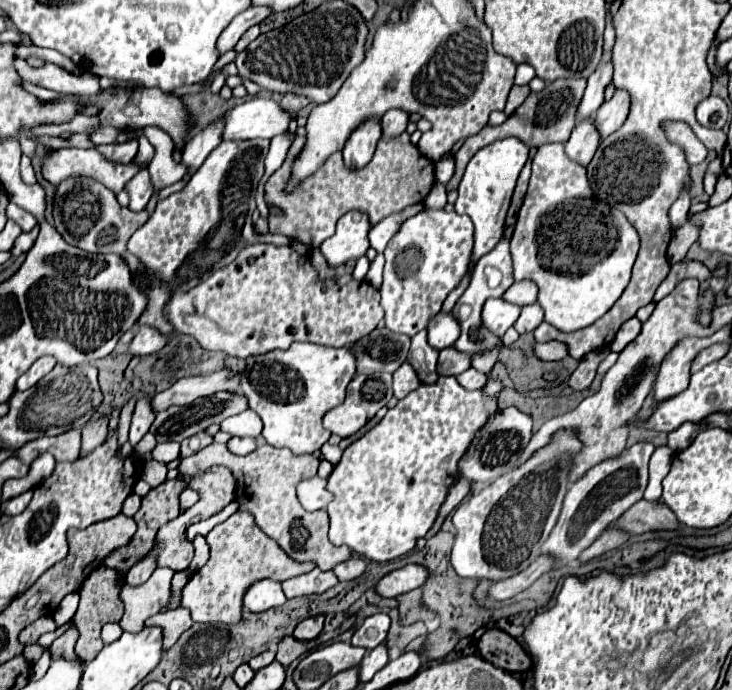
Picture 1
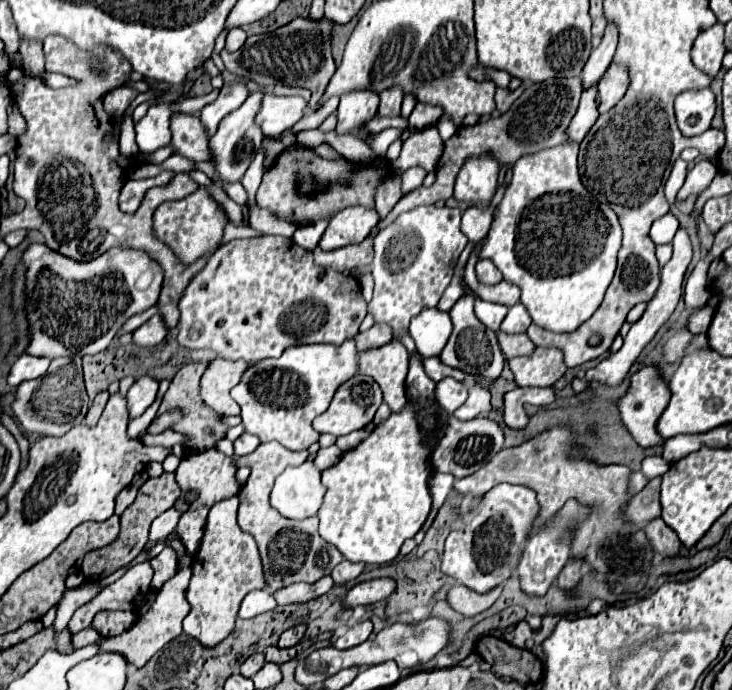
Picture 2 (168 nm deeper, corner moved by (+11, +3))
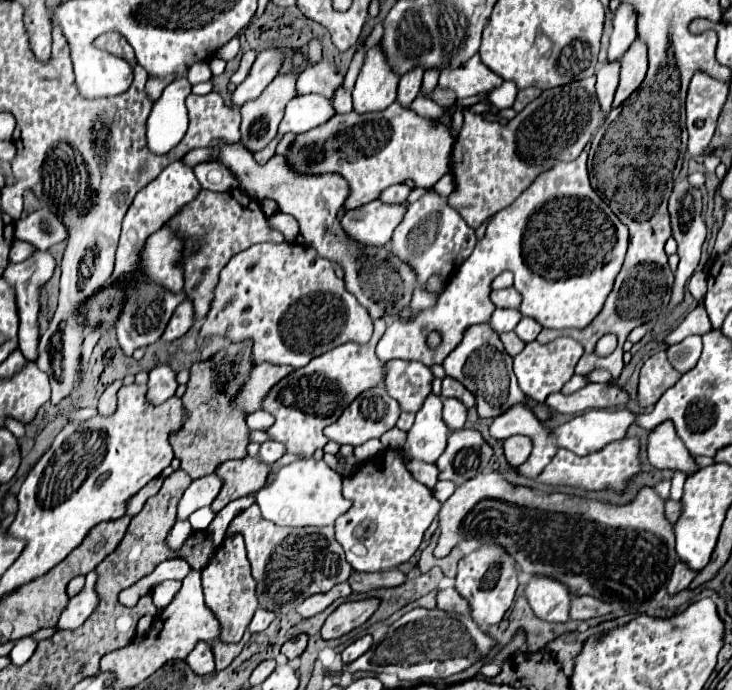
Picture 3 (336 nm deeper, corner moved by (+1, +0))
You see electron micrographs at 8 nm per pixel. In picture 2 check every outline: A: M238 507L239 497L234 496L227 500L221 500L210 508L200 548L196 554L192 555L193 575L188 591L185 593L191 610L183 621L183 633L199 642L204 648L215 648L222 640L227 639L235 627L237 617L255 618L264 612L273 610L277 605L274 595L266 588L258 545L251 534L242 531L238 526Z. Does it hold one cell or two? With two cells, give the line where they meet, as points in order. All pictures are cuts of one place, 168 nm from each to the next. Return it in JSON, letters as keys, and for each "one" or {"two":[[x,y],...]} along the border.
{"A":{"two":[[265,588],[252,589],[241,600],[237,616]]}}

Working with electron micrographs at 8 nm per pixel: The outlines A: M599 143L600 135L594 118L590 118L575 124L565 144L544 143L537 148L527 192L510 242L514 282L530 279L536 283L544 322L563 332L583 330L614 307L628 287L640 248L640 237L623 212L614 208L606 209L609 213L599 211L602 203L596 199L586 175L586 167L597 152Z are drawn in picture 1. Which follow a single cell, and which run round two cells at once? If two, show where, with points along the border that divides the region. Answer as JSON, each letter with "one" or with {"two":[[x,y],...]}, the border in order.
{"A":{"two":[[564,144],[563,152],[585,168]]}}

